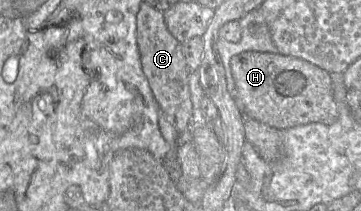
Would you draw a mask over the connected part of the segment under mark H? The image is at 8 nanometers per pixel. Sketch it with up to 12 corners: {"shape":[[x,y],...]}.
{"shape":[[231,58],[245,118],[277,129],[339,118],[331,74],[301,58]]}

